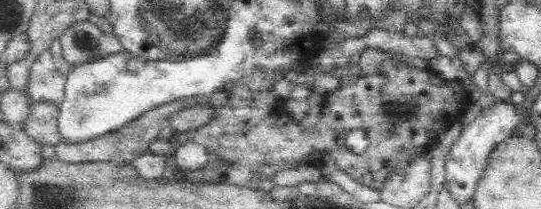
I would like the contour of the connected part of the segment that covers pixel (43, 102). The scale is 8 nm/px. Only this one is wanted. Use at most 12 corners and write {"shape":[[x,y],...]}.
{"shape":[[34,99],[25,131],[35,141],[56,145],[58,104]]}

